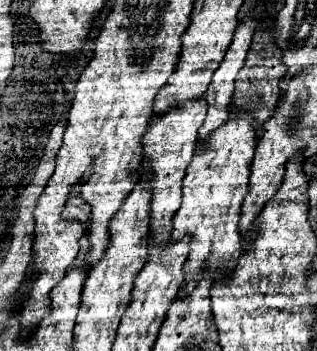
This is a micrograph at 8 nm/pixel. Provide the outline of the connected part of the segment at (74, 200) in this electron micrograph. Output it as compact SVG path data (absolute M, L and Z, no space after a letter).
M77 182L77 184L73 186L71 196L69 196L69 200L67 200L67 204L65 204L65 210L63 210L63 218L67 218L67 220L75 218L75 220L79 220L79 222L85 224L85 222L89 220L91 206L89 206L81 196L79 196L81 186L83 186L83 182Z

